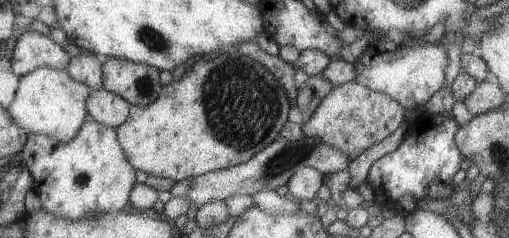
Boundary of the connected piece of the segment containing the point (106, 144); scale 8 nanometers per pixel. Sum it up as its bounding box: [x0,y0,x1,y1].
[20,119,134,219]

